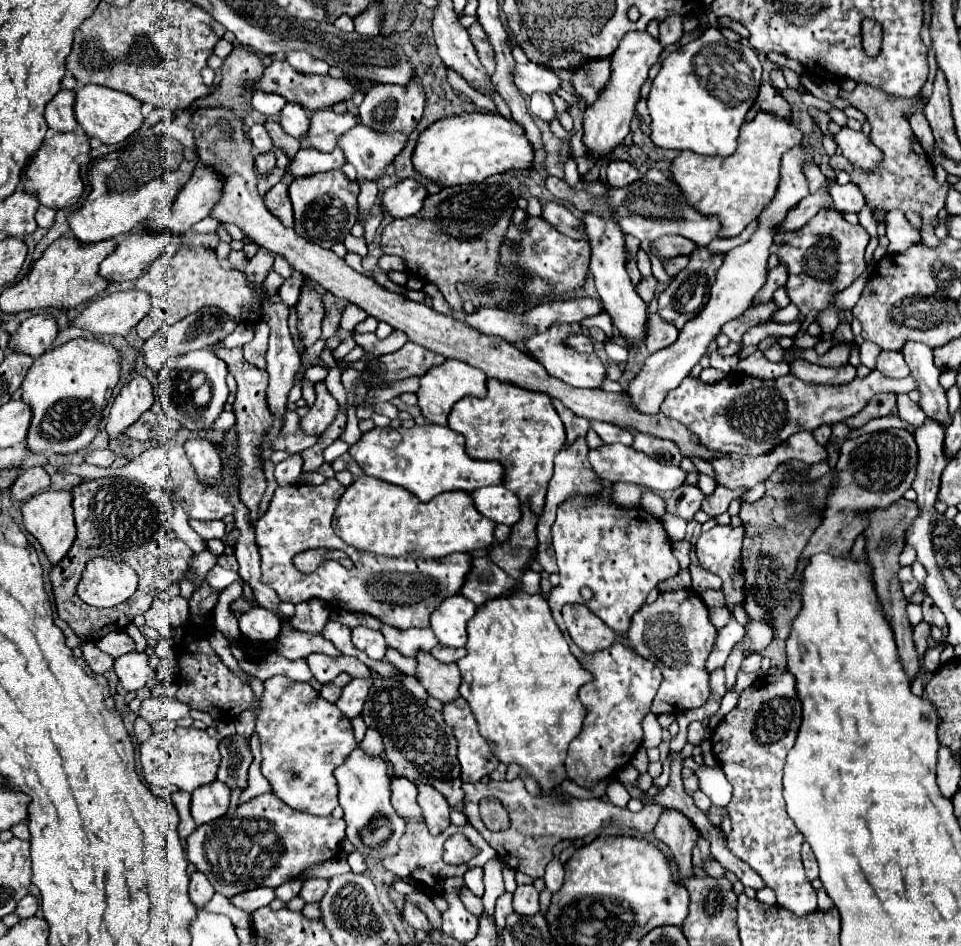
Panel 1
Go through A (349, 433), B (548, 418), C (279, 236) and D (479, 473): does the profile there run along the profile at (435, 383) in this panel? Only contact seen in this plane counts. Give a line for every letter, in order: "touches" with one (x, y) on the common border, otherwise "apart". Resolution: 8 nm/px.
A: apart
B: touches (467, 396)
C: touches (467, 364)
D: touches (437, 424)

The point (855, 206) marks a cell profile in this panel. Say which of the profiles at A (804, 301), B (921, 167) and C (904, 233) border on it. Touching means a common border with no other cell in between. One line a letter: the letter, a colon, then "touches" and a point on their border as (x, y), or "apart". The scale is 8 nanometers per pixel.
A: touches (837, 209)
B: touches (860, 191)
C: apart

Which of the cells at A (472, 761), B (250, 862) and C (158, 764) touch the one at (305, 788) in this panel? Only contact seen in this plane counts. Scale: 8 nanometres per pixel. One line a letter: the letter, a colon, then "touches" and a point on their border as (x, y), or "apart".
A: apart
B: touches (297, 810)
C: apart

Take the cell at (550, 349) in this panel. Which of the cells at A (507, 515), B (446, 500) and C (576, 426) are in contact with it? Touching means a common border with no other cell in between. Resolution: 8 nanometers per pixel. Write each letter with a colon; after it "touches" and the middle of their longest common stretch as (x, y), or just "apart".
A: apart
B: apart
C: apart

